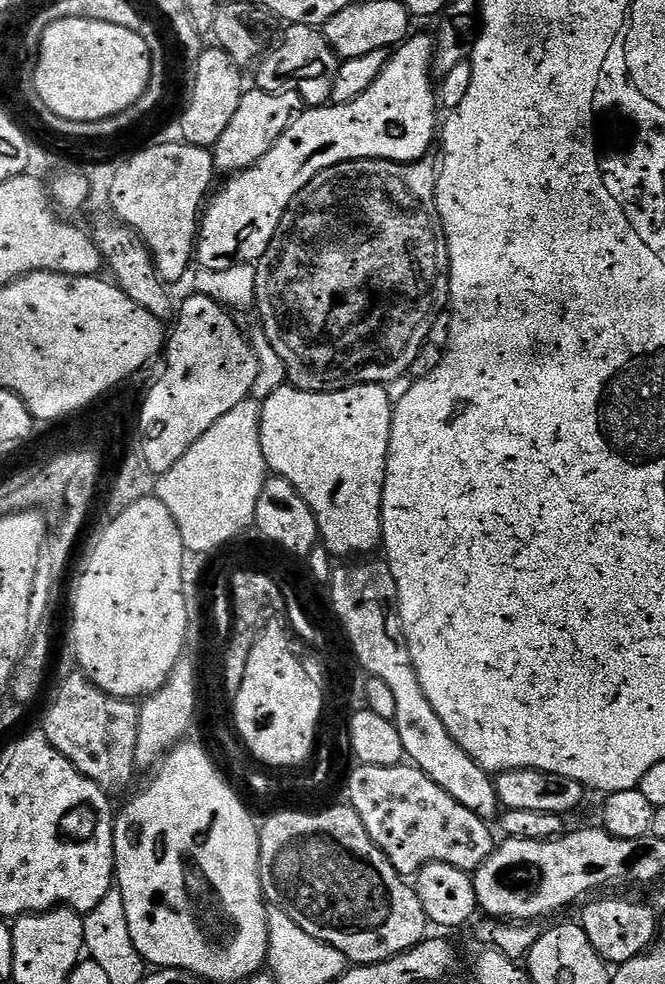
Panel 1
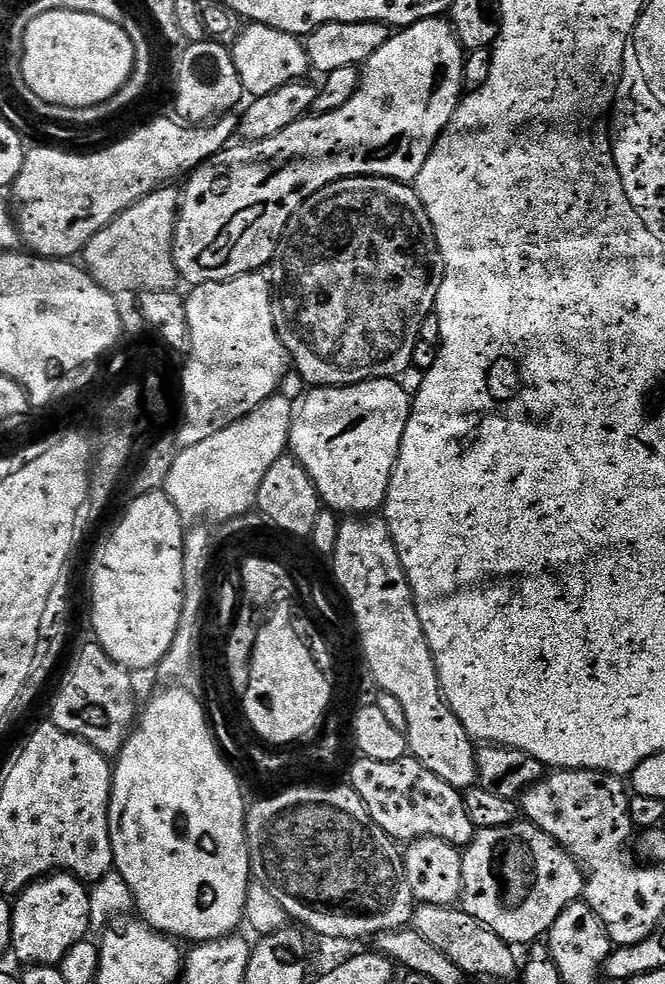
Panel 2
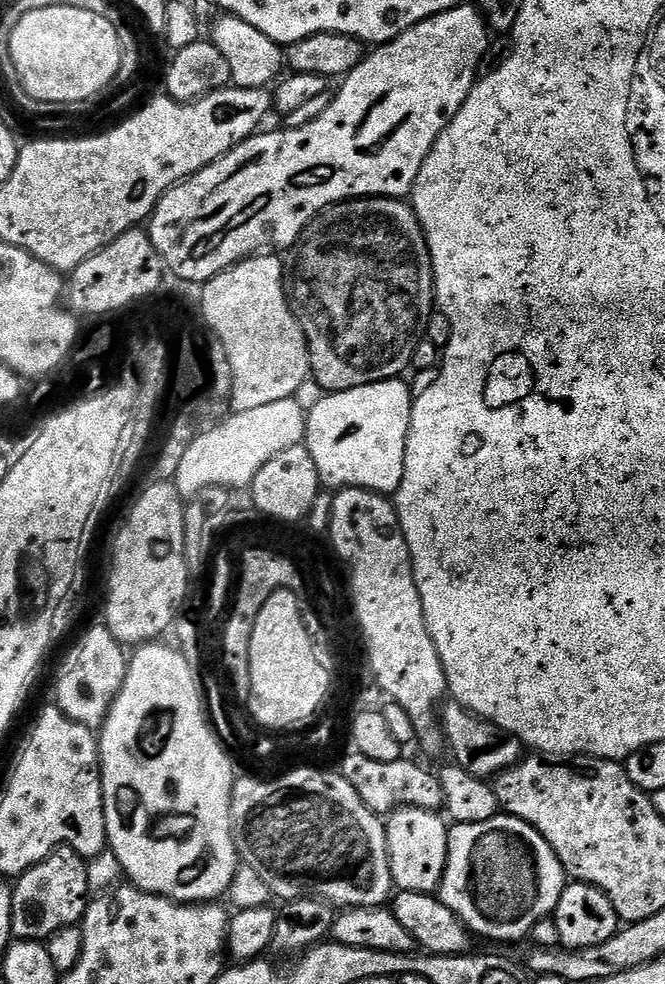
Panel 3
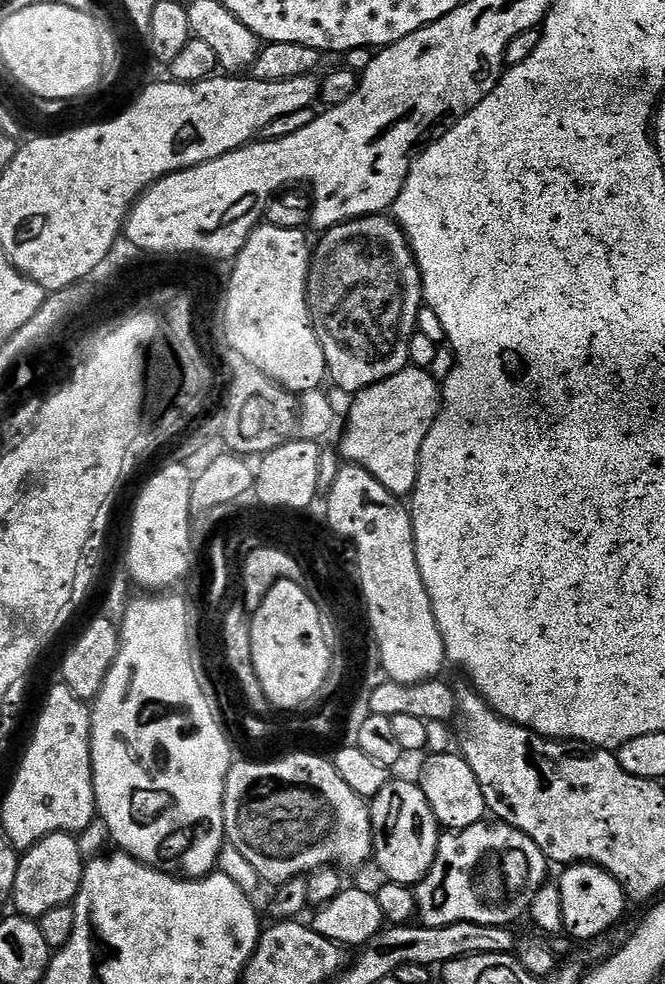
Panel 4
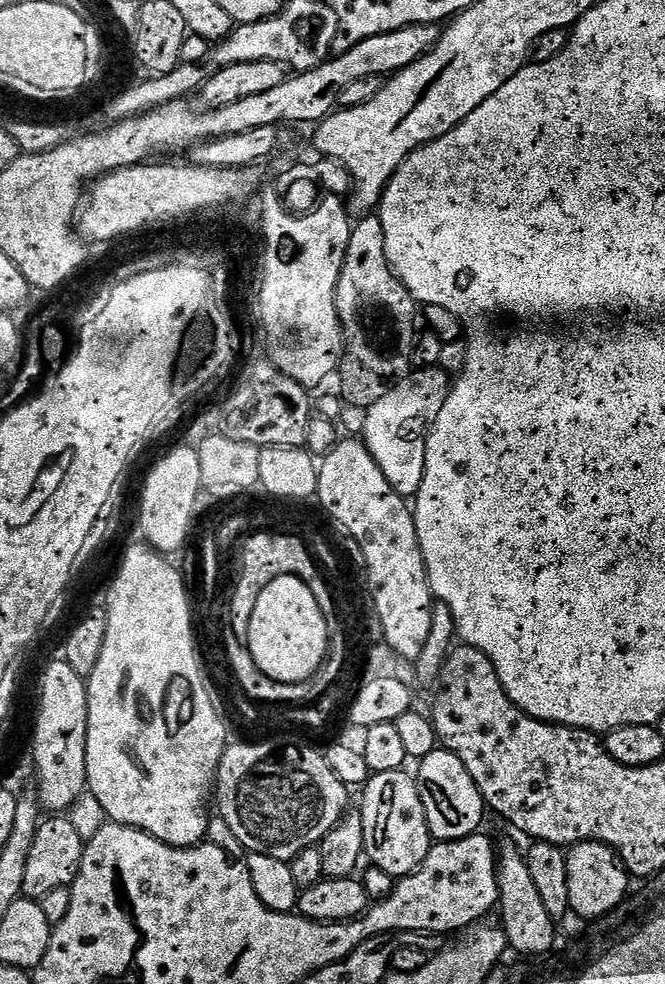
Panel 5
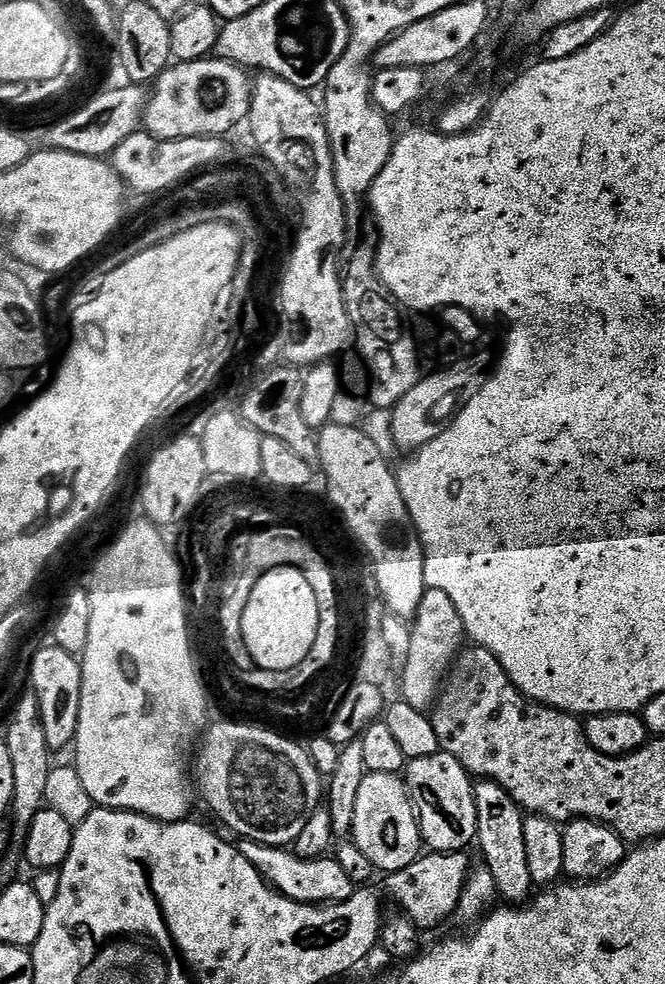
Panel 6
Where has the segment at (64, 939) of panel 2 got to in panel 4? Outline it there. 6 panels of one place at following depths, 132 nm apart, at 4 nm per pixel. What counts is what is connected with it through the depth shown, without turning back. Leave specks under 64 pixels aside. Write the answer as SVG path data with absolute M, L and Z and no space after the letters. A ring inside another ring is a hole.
M55 832L39 840L33 848L27 849L20 857L18 878L14 881L11 899L11 903L13 905L16 904L15 911L22 916L39 918L42 914L47 914L50 910L54 910L54 906L72 904L82 886L85 863L86 858L82 854L82 850L78 850L78 839L73 833Z

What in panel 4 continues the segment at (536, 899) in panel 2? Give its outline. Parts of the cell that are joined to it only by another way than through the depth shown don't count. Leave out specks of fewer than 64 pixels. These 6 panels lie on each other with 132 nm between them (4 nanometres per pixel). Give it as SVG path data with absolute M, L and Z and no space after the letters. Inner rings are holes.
M503 822L488 823L441 835L430 870L414 888L418 920L424 927L474 922L503 928L529 915L534 894L549 879L550 861L522 830Z

